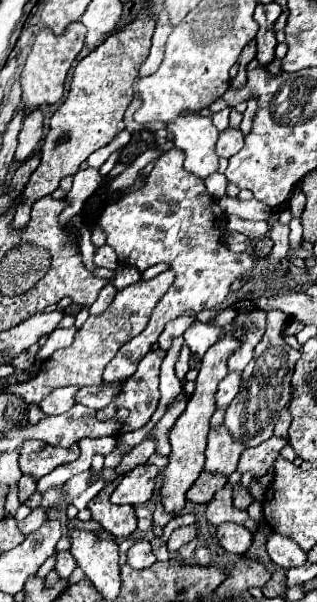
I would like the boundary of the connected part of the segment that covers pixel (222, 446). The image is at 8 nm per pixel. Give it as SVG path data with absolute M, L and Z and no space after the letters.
M225 427L209 431L207 437L207 449L205 449L205 471L207 473L221 473L229 477L239 463L239 457L243 453L243 445L233 441L229 431Z

